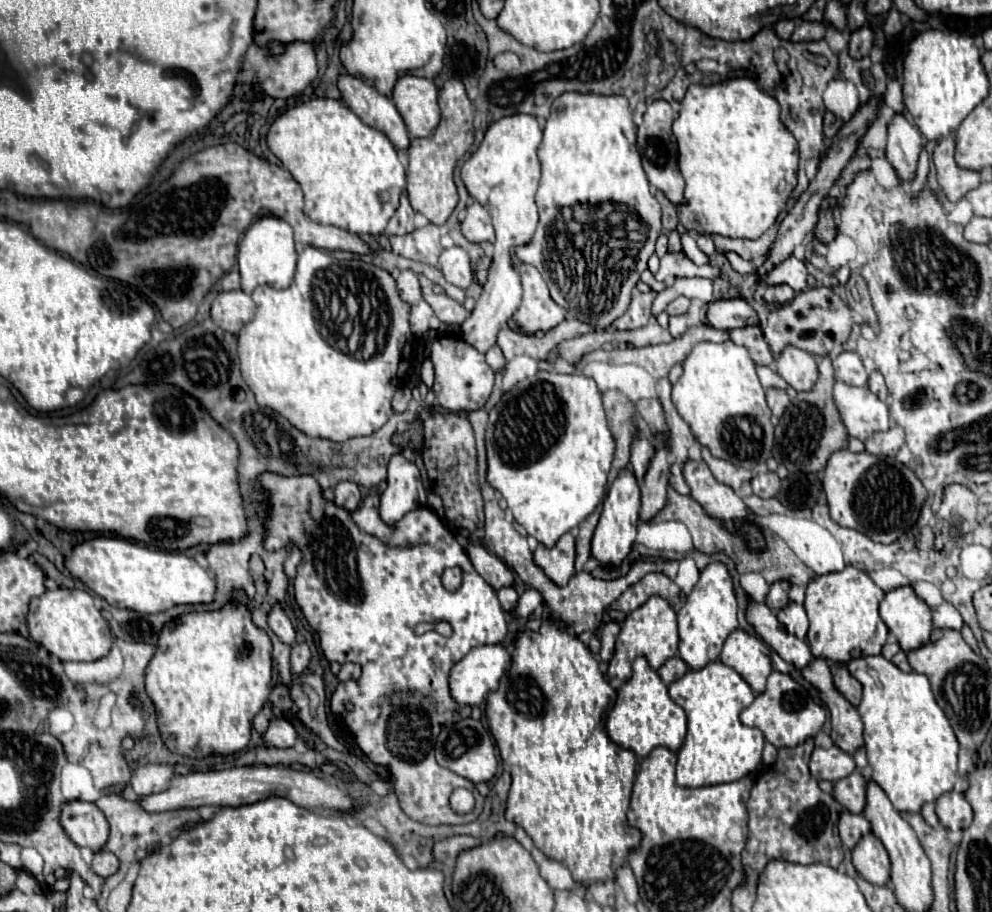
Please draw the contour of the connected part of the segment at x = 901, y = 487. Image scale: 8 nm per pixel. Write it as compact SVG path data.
M842 449L832 453L822 477L828 497L830 517L842 525L856 529L872 541L890 545L906 535L918 521L926 501L926 489L914 471L894 457L876 457L870 453L852 453Z

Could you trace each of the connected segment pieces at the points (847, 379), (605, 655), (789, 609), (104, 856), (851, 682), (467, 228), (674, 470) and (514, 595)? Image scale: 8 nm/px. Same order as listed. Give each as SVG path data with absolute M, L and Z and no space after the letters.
M842 351L834 357L834 369L836 369L836 379L844 381L846 385L866 385L868 383L868 373L862 367L860 355L852 351Z
M610 621L604 625L602 633L600 633L600 643L602 643L602 651L600 651L600 657L602 661L610 661L612 655L614 655L614 643L616 643L616 637L620 633L620 625L616 621Z
M790 603L784 609L780 609L778 613L778 621L788 629L788 633L796 635L798 639L804 639L808 633L808 617L802 605Z
M106 849L102 853L94 853L94 861L92 861L92 871L94 873L98 873L102 877L110 877L118 871L118 867L120 867L120 861L114 853L110 853Z
M844 665L834 667L832 673L834 673L834 683L838 685L838 691L840 691L854 707L858 707L858 703L860 703L860 699L862 699L862 685L860 685L860 681L854 679Z
M472 203L466 211L466 219L462 221L462 235L476 245L494 243L494 227L488 211L480 203Z
M674 463L674 465L670 467L670 485L672 485L678 493L682 493L682 495L690 495L690 489L688 489L684 477L682 477L682 467L680 467L678 463Z
M502 587L498 591L498 599L500 599L504 611L512 611L514 605L516 605L516 601L518 601L518 591L514 587Z

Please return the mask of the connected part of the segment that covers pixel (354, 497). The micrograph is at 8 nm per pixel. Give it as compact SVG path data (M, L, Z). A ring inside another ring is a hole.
M342 481L334 487L334 503L346 511L356 511L360 505L360 489L356 483Z

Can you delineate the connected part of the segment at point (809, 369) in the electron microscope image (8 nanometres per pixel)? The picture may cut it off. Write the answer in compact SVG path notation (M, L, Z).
M786 345L784 351L776 355L776 371L796 391L810 391L818 381L818 365L814 357L792 345Z

